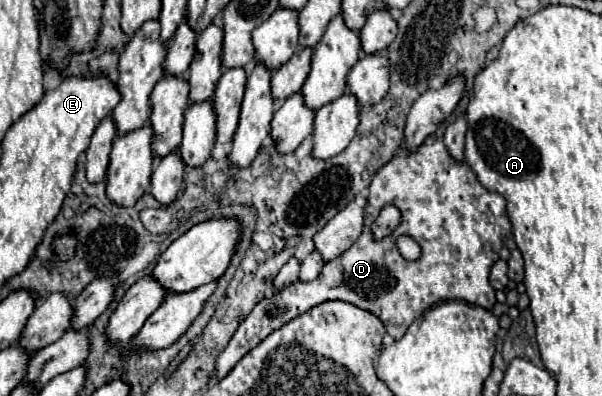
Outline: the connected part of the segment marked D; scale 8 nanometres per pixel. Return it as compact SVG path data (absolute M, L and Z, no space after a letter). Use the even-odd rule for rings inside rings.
M443 140L421 144L415 152L399 150L373 176L367 200L365 226L357 242L335 260L329 260L315 280L297 280L275 292L273 298L263 298L255 304L227 348L219 354L215 370L217 378L223 378L275 328L281 328L299 314L327 300L343 300L375 314L385 324L387 334L395 340L405 334L415 318L441 300L465 300L487 310L493 308L495 290L489 284L489 270L499 258L497 248L503 248L507 232L511 234L507 202L501 194L485 190L477 178L473 180L469 166L465 162L455 162L445 150ZM387 204L395 204L401 210L403 222L391 236L375 240L371 224ZM399 236L411 236L421 246L419 260L411 262L399 254Z

